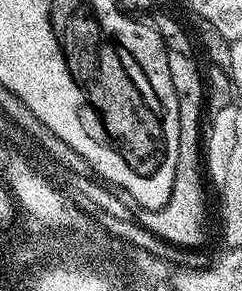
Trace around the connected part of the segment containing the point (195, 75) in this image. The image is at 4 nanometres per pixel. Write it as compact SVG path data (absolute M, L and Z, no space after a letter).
M168 52L170 81L174 81L174 93L178 97L178 165L168 209L148 222L150 229L165 235L166 239L176 239L176 243L189 243L194 249L199 248L204 239L204 222L208 219L208 203L204 200L206 175L202 170L202 131L200 135L200 114L204 115L206 111L206 79L195 61L193 56Z

